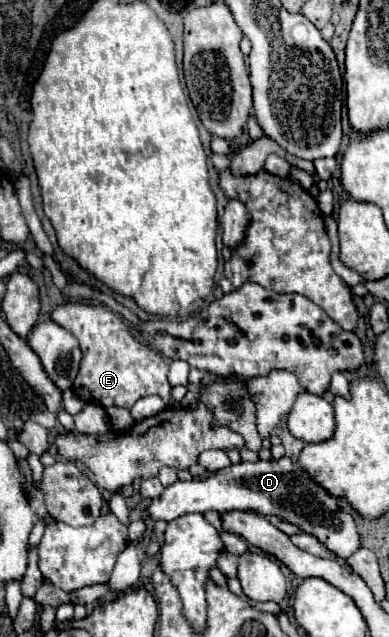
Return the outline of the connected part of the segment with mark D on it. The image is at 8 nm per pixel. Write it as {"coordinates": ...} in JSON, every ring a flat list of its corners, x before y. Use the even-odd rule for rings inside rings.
{"coordinates":[[280,458,274,462,242,462,232,464,220,472,208,474,208,478,194,478,192,482,176,482,164,488,162,496,152,500,146,506,148,516,156,520,174,520,178,516,190,512,230,512,230,510,250,510,258,514,276,514,284,520,300,526,304,532,316,536,330,552,334,552,340,560,346,560,354,554,358,544,358,530,350,514,342,512,336,498,332,498,326,490,322,490,310,476,290,458]]}

